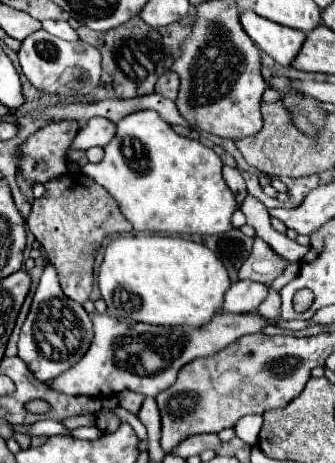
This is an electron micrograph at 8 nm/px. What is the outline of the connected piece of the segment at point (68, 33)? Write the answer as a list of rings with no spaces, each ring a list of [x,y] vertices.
[[[45,20],[45,22],[43,22],[43,28],[45,28],[49,34],[53,34],[53,36],[57,36],[57,38],[63,38],[63,40],[77,40],[77,38],[79,38],[77,32],[75,32],[67,22]]]

